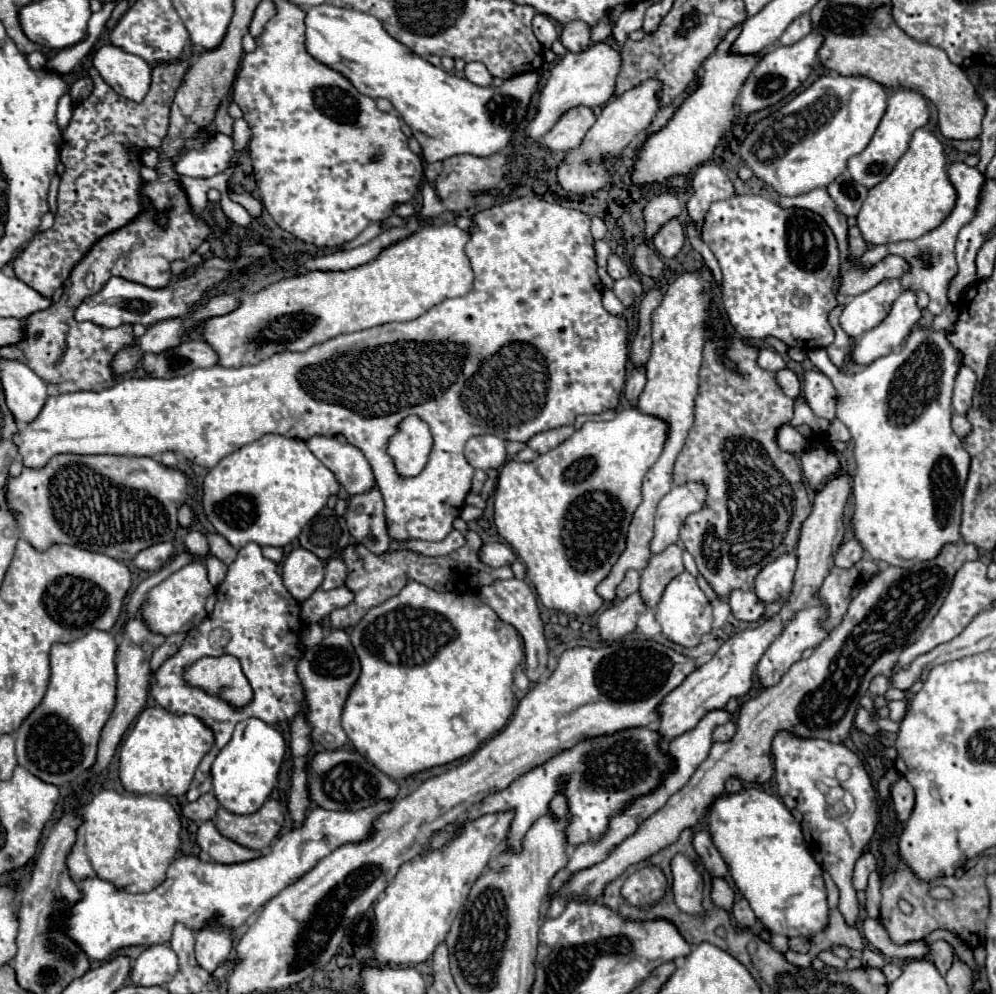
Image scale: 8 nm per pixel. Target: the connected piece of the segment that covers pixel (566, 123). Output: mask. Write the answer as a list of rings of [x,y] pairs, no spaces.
[[[588,106],[570,108],[542,138],[542,144],[554,152],[566,152],[578,148],[594,122],[596,122],[596,114],[592,112],[592,108]]]

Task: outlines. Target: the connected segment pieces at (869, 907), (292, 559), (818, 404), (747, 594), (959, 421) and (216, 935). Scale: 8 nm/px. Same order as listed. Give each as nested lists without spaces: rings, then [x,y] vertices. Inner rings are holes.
[[[872,872],[866,888],[866,912],[870,918],[878,918],[880,914],[880,872]]]
[[[298,546],[286,556],[282,566],[282,580],[298,602],[304,602],[322,584],[322,578],[324,562],[310,550]]]
[[[806,370],[802,394],[806,396],[806,402],[816,416],[826,418],[826,420],[834,418],[834,414],[836,414],[836,390],[834,390],[830,378],[826,378],[822,372]]]
[[[734,590],[728,596],[732,614],[744,622],[756,622],[764,614],[764,604],[758,600],[754,590]]]
[[[954,412],[954,414],[952,414],[952,428],[954,428],[954,432],[956,432],[960,438],[964,438],[964,436],[970,432],[970,422],[966,420],[966,416]]]
[[[230,928],[226,930],[198,930],[196,932],[196,960],[198,964],[212,972],[220,962],[224,962],[232,952]]]

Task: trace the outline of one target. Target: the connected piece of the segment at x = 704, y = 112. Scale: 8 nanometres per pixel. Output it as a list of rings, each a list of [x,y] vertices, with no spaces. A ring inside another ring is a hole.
[[[742,24],[734,26],[718,44],[718,48],[702,62],[696,88],[678,104],[672,118],[658,132],[648,134],[638,146],[634,168],[630,172],[632,184],[660,184],[672,176],[688,176],[696,166],[704,164],[732,128],[736,118],[736,100],[750,70],[764,54],[736,54],[732,44],[742,32]]]

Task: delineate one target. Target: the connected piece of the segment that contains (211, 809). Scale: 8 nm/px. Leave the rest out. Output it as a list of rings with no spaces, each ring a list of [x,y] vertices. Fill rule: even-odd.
[[[208,792],[208,794],[202,794],[198,800],[182,806],[180,812],[182,812],[184,818],[202,824],[202,822],[212,820],[214,814],[216,814],[216,810],[218,810],[218,800],[214,798],[212,792]]]

